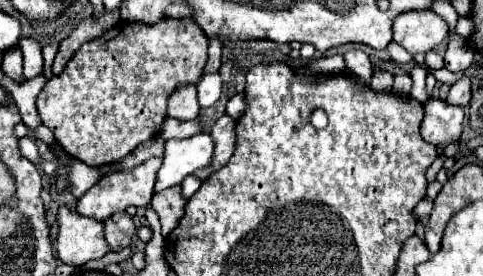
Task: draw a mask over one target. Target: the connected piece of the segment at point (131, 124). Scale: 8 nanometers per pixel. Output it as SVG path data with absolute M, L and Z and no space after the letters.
M166 17L166 19L162 19L162 21L158 21L158 23L154 23L154 25L146 25L146 23L140 23L140 21L122 21L122 23L118 23L116 27L112 27L110 31L106 31L104 35L100 35L100 37L92 39L92 41L86 41L86 43L76 51L76 55L66 63L64 71L62 71L60 75L50 77L50 81L48 81L46 87L40 91L38 101L36 101L36 105L38 105L38 115L40 115L42 123L54 133L56 143L58 143L68 155L72 155L74 159L78 159L78 161L82 161L82 163L93 167L102 167L102 165L116 163L116 161L124 159L128 153L132 153L136 145L140 145L142 141L152 139L152 137L158 135L160 123L162 123L164 117L166 117L166 101L168 101L170 93L172 93L178 85L198 83L198 81L200 81L202 69L204 69L206 59L208 59L206 49L208 49L208 37L204 35L204 31L202 31L202 29L194 23L194 19L190 19L190 17L186 17L186 19L170 19L170 17Z

